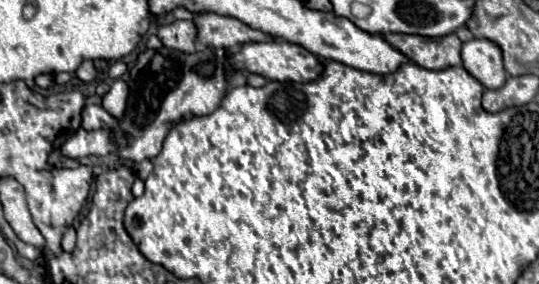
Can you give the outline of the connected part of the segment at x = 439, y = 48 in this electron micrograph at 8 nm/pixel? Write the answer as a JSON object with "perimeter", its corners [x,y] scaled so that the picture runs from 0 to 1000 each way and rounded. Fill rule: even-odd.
{"perimeter":[[[720,116],[712,130],[731,173],[753,194],[764,222],[776,222],[790,243],[827,243],[842,229],[857,229],[853,165],[857,144],[846,116],[824,130],[779,130],[779,123],[738,123]]]}

